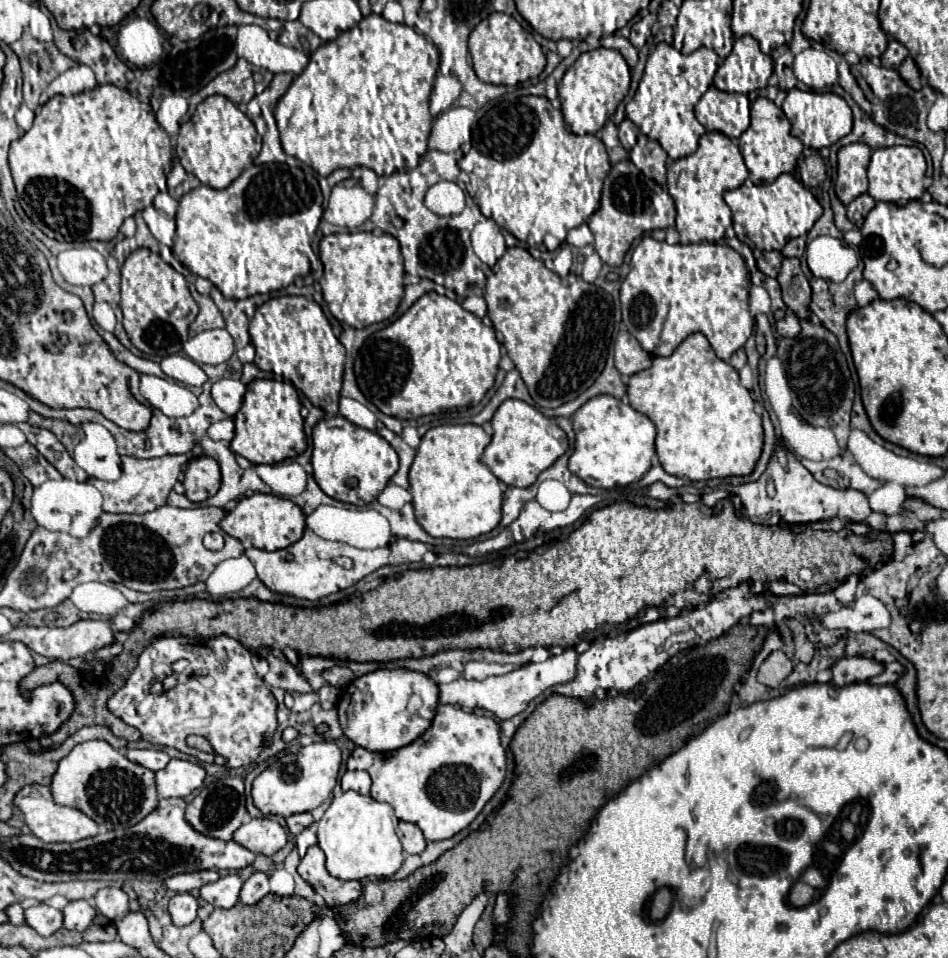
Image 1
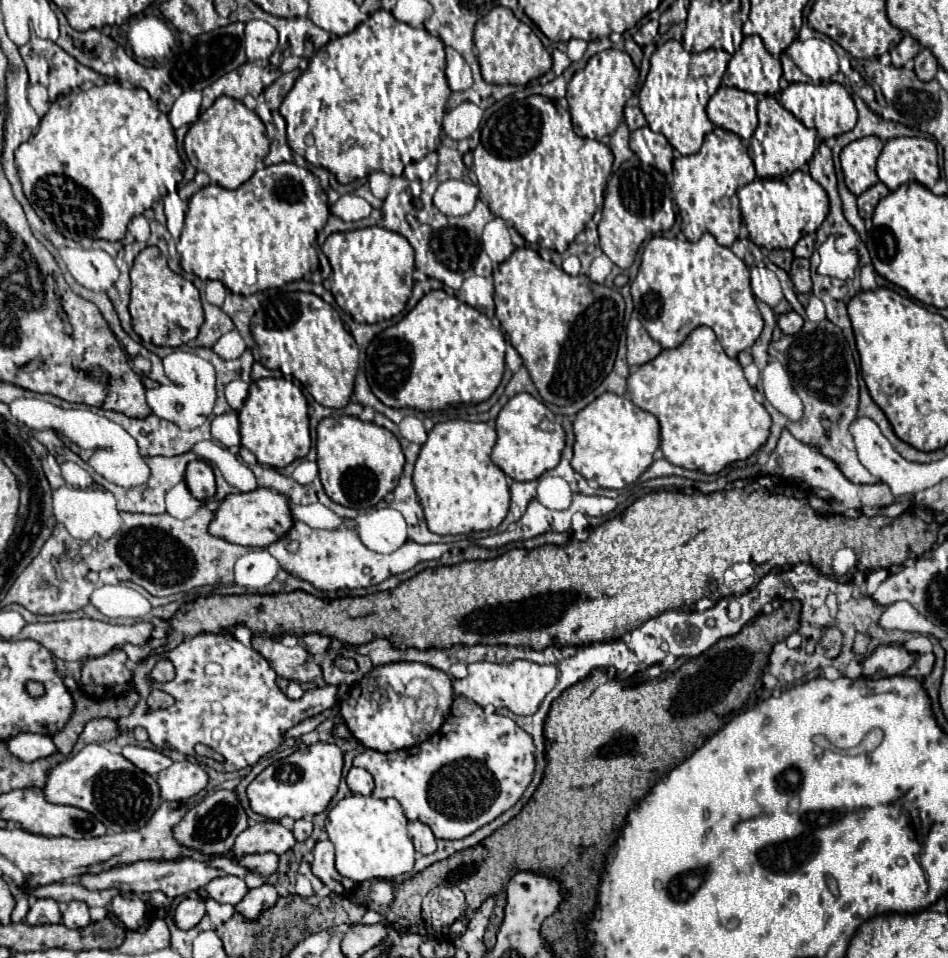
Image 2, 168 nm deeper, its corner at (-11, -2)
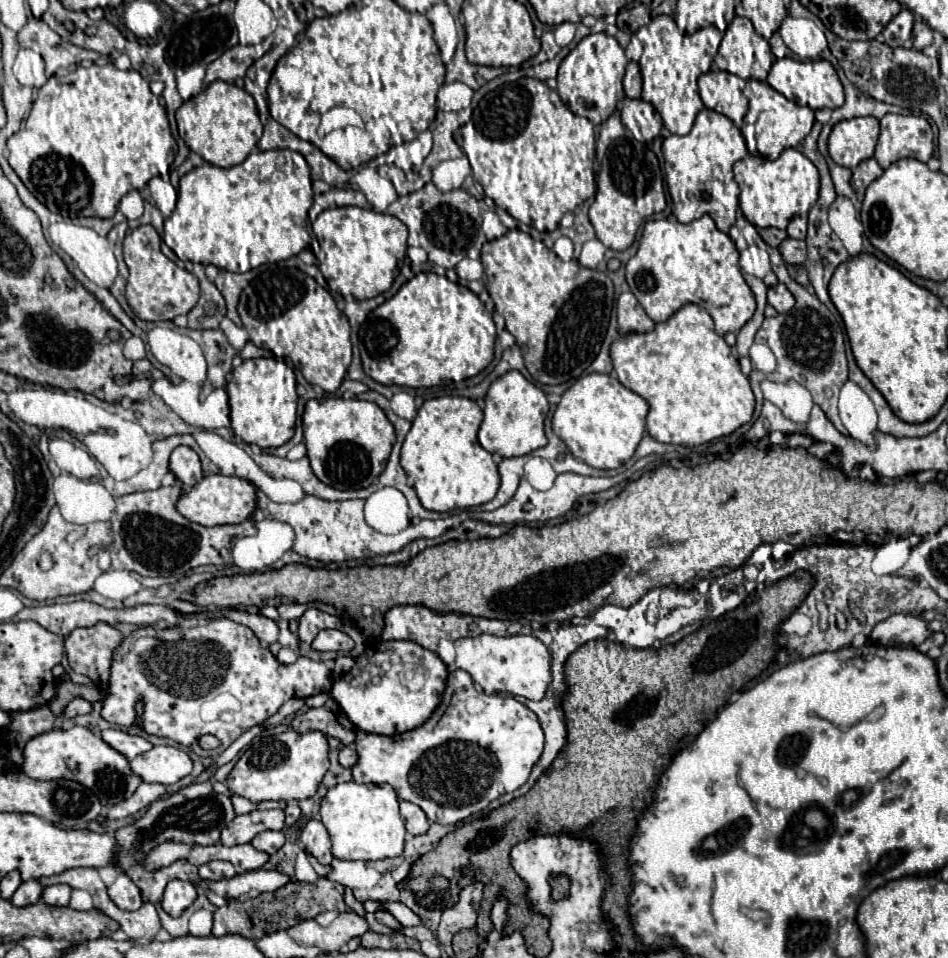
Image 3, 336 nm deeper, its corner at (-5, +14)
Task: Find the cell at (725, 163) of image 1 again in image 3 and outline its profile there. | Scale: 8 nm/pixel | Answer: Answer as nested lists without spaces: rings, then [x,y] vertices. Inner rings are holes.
[[[703,108],[693,124],[693,130],[685,136],[671,134],[663,140],[663,158],[665,158],[665,176],[667,176],[667,190],[673,202],[673,214],[679,222],[687,224],[691,220],[697,220],[705,214],[709,214],[717,228],[721,232],[729,232],[729,228],[735,224],[737,208],[739,208],[739,186],[733,178],[733,164],[747,156],[747,146],[741,130],[723,114],[713,112],[709,108]]]

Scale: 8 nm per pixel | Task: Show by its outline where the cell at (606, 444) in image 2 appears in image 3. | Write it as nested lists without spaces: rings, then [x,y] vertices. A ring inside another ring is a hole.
[[[587,374],[581,376],[571,388],[565,390],[565,394],[561,396],[561,402],[557,404],[557,410],[553,414],[553,432],[565,442],[565,446],[571,450],[571,454],[579,460],[583,460],[585,464],[593,466],[593,468],[603,468],[603,470],[613,470],[619,468],[621,464],[625,464],[635,448],[639,446],[643,432],[645,432],[645,416],[647,416],[647,402],[631,392],[629,388],[625,388],[615,374]]]

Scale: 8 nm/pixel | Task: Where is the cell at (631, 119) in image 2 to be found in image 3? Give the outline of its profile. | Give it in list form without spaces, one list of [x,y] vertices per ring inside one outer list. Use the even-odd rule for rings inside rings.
[[[637,62],[627,64],[627,74],[625,74],[625,80],[623,80],[623,88],[625,88],[627,98],[639,98],[641,96],[641,72],[639,72]]]

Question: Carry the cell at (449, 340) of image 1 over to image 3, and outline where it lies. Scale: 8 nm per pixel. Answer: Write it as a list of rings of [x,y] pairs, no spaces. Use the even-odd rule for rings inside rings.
[[[421,272],[407,280],[395,296],[385,300],[359,328],[359,352],[365,372],[379,384],[397,384],[409,388],[429,388],[447,380],[461,382],[479,374],[493,360],[495,322],[483,302],[467,286],[447,280],[435,272]]]

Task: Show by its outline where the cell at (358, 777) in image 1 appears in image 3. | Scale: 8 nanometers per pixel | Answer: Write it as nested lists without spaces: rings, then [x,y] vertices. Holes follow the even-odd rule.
[[[343,746],[339,752],[339,764],[345,768],[353,768],[353,764],[357,762],[357,752],[353,746]]]

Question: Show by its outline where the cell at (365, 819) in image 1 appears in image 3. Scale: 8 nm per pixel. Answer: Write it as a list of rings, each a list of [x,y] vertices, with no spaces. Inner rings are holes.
[[[343,782],[321,800],[321,822],[331,836],[331,852],[339,860],[383,860],[403,854],[405,826],[399,816],[399,798],[389,784]]]

